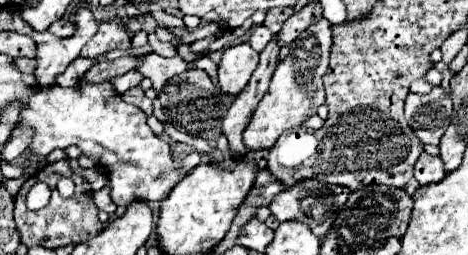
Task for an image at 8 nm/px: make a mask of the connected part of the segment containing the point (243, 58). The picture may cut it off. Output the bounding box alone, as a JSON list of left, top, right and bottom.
[218,43,258,97]

